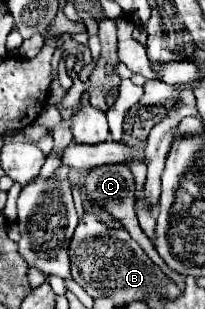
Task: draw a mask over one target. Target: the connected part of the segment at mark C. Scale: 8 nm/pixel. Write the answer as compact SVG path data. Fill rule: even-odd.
M99 165L99 167L93 167L87 173L87 187L85 187L85 191L87 191L87 195L93 199L93 203L97 207L103 207L105 211L109 211L129 231L129 235L143 247L143 251L151 259L159 257L159 253L155 251L153 243L147 239L147 235L141 231L141 227L137 223L135 209L133 209L133 203L135 203L135 181L133 181L133 175L131 175L127 165Z

